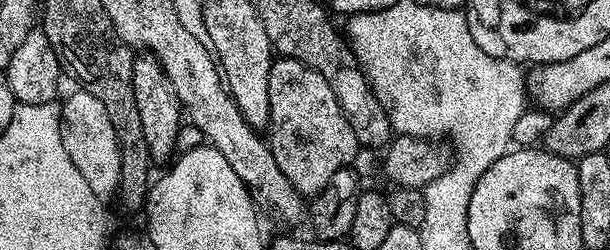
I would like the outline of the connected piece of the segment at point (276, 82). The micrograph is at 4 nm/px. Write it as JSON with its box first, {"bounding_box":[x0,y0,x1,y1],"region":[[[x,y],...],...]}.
{"bounding_box":[268,56,360,195],"region":[[[279,56],[268,75],[268,144],[276,167],[303,195],[319,193],[336,171],[353,166],[360,146],[324,76],[296,58]]]}

